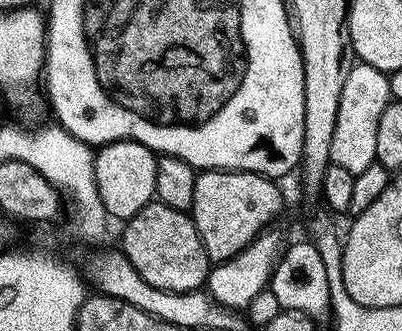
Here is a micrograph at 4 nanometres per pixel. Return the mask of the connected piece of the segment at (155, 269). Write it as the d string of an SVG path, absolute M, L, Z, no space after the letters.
M154 199L143 211L124 222L122 229L125 230L121 233L119 248L151 287L182 293L202 288L208 282L211 262L189 213L175 211L175 207L167 207Z

